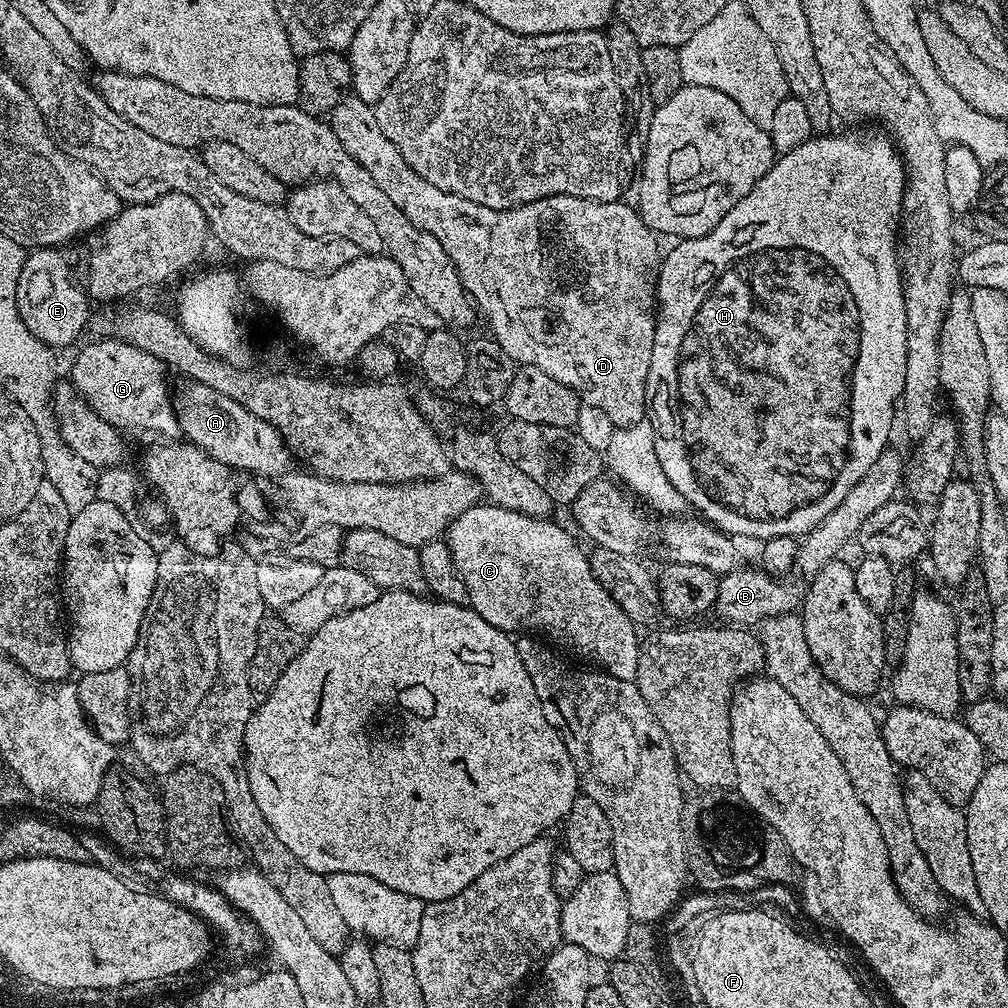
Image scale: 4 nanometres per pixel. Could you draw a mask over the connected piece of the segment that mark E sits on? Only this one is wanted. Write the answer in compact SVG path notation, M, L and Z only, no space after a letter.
M59 247L34 248L25 255L22 274L18 274L16 305L26 326L43 344L61 350L72 344L89 327L90 297L83 287L72 281L72 268Z

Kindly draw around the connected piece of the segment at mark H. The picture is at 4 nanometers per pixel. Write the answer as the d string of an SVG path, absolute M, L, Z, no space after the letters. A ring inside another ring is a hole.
M872 132L868 137L864 136L832 136L833 134L816 134L812 139L802 142L802 146L798 146L798 150L790 150L783 153L773 163L770 171L760 179L754 186L754 190L750 190L750 194L746 194L746 198L742 198L742 202L738 202L730 211L722 218L722 222L718 222L718 226L714 226L714 230L705 236L699 236L696 240L680 240L672 249L667 249L666 255L660 262L660 277L656 283L656 329L654 330L654 354L650 354L650 374L648 375L648 403L650 409L650 419L652 428L656 431L654 438L654 454L658 454L658 462L662 462L662 470L666 470L666 478L670 478L670 482L674 486L674 490L678 490L678 494L682 494L682 498L686 498L688 508L694 510L697 508L699 515L703 517L707 523L715 525L720 531L727 533L733 538L741 538L740 536L753 536L757 542L772 540L775 536L791 536L793 538L803 538L808 533L822 523L828 514L834 511L839 504L846 498L846 494L850 494L850 490L854 490L854 486L858 486L862 482L862 478L866 478L868 473L876 467L878 458L884 453L884 449L889 447L890 440L888 435L892 432L892 419L897 419L898 405L901 403L904 394L904 383L906 382L906 302L904 301L904 278L902 275L902 256L898 251L898 225L902 220L902 209L904 206L904 189L906 187L906 169L903 160L900 159L899 151L891 139L887 135ZM764 246L774 246L772 254L766 252L754 252L762 250ZM752 256L758 256L756 264L752 266ZM728 264L734 266L736 270L732 272L740 272L744 278L724 278L724 276L732 276L732 272L728 270Z

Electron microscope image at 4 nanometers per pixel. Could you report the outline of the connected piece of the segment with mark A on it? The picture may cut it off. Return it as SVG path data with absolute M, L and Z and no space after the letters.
M184 382L180 397L174 400L175 413L179 419L179 431L199 446L210 458L227 465L228 468L244 472L257 472L260 476L272 476L284 468L294 456L283 437L268 421L263 421L250 410L243 408L233 398L216 393L210 387L193 382Z

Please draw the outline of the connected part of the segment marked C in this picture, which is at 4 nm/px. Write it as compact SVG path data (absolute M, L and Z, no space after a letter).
M481 502L473 506L466 514L462 514L448 527L446 539L448 549L452 552L452 561L460 572L462 582L466 582L468 593L470 594L470 606L482 618L486 618L486 622L490 622L490 626L494 626L498 630L509 634L539 634L541 637L549 638L560 642L568 649L576 652L580 657L586 659L583 661L595 664L597 669L608 672L614 678L622 678L623 680L635 681L638 674L638 658L642 647L641 641L638 642L638 631L635 621L631 620L622 610L610 593L605 590L596 576L593 574L591 559L589 555L583 552L577 540L564 528L556 524L552 518L537 518L527 516L521 512L515 512L509 508L499 508L497 504Z

